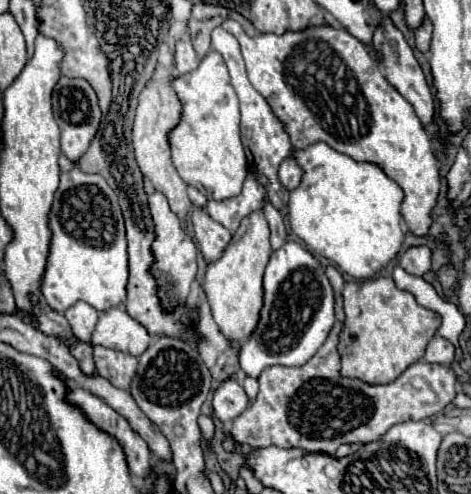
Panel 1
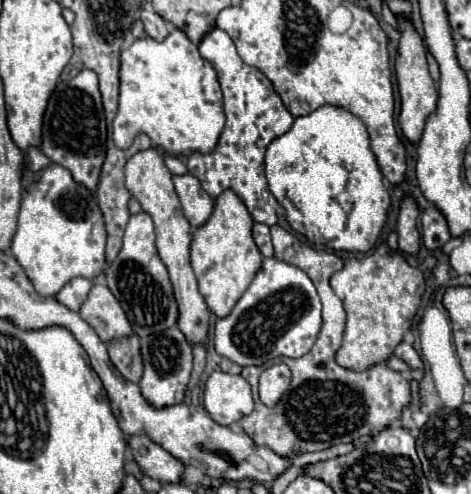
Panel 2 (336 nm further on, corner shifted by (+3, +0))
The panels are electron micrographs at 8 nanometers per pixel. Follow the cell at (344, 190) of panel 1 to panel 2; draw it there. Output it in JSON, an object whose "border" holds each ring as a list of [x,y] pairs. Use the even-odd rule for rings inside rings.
{"border":[[[325,104],[307,116],[297,116],[291,130],[267,146],[265,176],[269,192],[285,208],[289,226],[309,242],[347,252],[367,252],[375,246],[381,228],[385,226],[391,198],[383,184],[375,154],[369,148],[367,128],[349,110]]]}

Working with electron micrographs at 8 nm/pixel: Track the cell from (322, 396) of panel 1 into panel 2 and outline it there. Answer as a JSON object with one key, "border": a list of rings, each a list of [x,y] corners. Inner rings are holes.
{"border":[[[271,226],[271,240],[275,248],[275,258],[287,264],[293,264],[307,272],[311,282],[317,288],[317,294],[323,304],[323,326],[319,330],[317,342],[301,358],[283,358],[291,372],[291,388],[283,394],[281,402],[273,408],[265,406],[257,396],[257,378],[265,366],[245,366],[241,376],[251,384],[255,410],[239,420],[239,426],[253,438],[255,444],[271,448],[283,458],[293,458],[301,452],[327,450],[331,444],[355,442],[361,436],[381,432],[389,422],[397,420],[401,410],[411,402],[409,382],[395,370],[385,364],[375,364],[363,372],[355,372],[339,366],[335,354],[342,344],[345,329],[345,310],[343,302],[335,296],[329,286],[329,278],[335,270],[343,268],[343,260],[329,250],[315,250],[307,242],[301,242],[281,226]]]}

